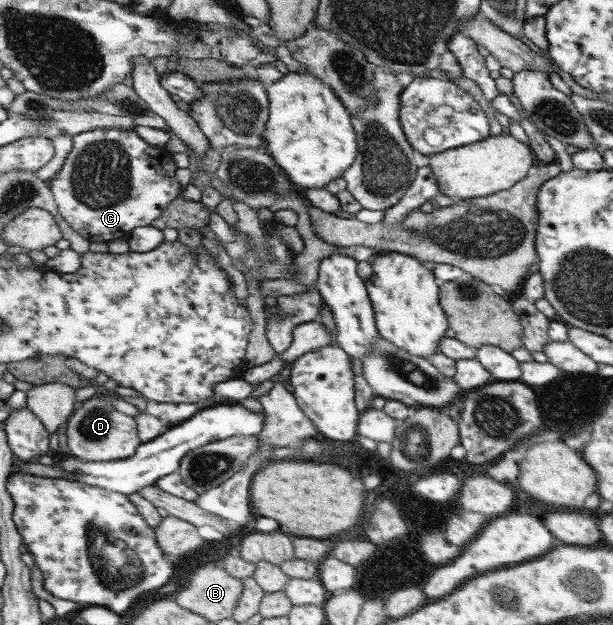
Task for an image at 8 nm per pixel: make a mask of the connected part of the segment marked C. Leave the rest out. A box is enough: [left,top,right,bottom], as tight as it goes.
[50,128,183,243]

